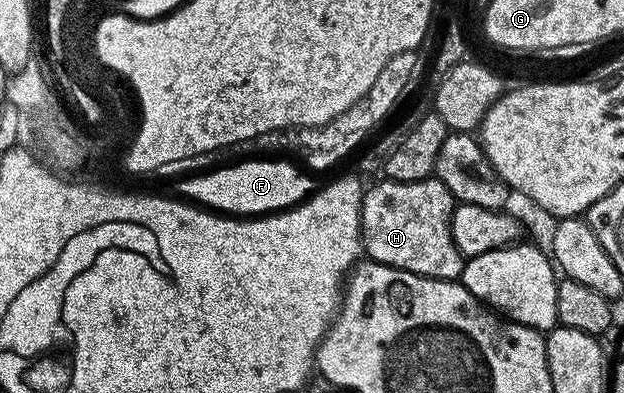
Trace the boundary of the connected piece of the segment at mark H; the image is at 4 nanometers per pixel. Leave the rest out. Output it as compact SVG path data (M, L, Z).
M434 177L412 183L389 178L384 178L382 182L375 183L372 187L370 184L363 192L359 234L366 258L430 279L458 280L463 274L465 256L459 252L451 236L451 214L456 209L457 200L449 193L449 189L445 189L443 182Z

